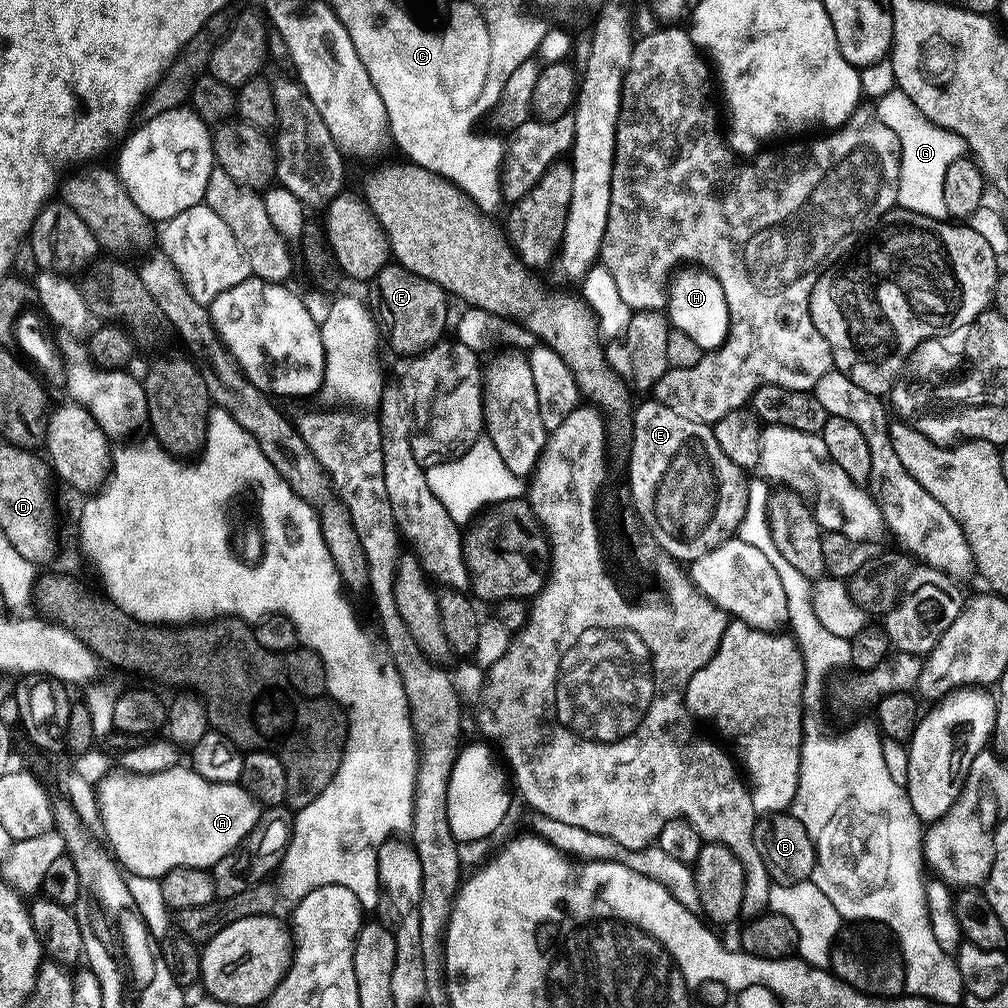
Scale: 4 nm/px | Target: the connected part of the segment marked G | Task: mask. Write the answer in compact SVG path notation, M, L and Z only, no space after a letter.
M908 101L908 120L916 124L912 132L908 128L896 128L892 120L885 120L884 125L894 131L900 144L900 182L897 205L907 213L945 220L949 217L945 200L945 176L950 163L961 159L967 153L967 144L960 135L937 128L928 122L917 107Z

